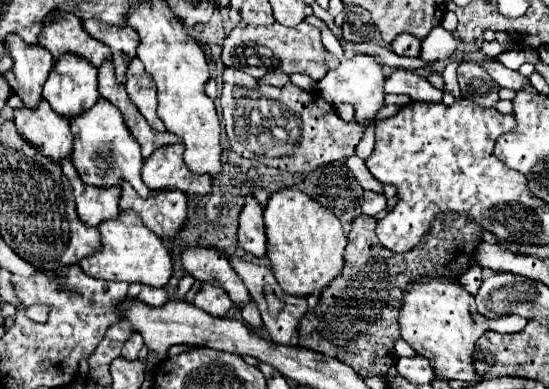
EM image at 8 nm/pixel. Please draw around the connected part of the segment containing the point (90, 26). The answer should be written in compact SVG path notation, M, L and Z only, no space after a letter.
M84 20L82 26L90 36L96 40L102 40L104 44L110 46L112 50L112 62L116 68L116 78L118 82L126 82L126 68L130 60L136 56L136 46L138 46L138 34L134 32L132 26L116 26L116 24L106 24L102 20Z

